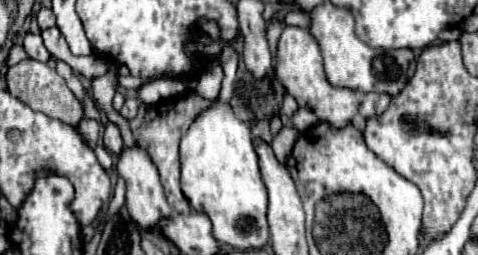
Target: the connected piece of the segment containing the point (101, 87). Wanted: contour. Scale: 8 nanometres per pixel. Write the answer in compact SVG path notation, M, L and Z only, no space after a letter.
M109 68L105 76L101 78L93 78L91 80L91 88L93 88L93 96L97 100L97 106L107 114L107 118L117 124L121 128L121 136L123 136L123 146L125 148L133 148L135 146L135 138L133 138L133 132L129 130L129 124L125 118L121 118L117 114L117 110L113 110L111 106L111 100L117 92L117 68Z

